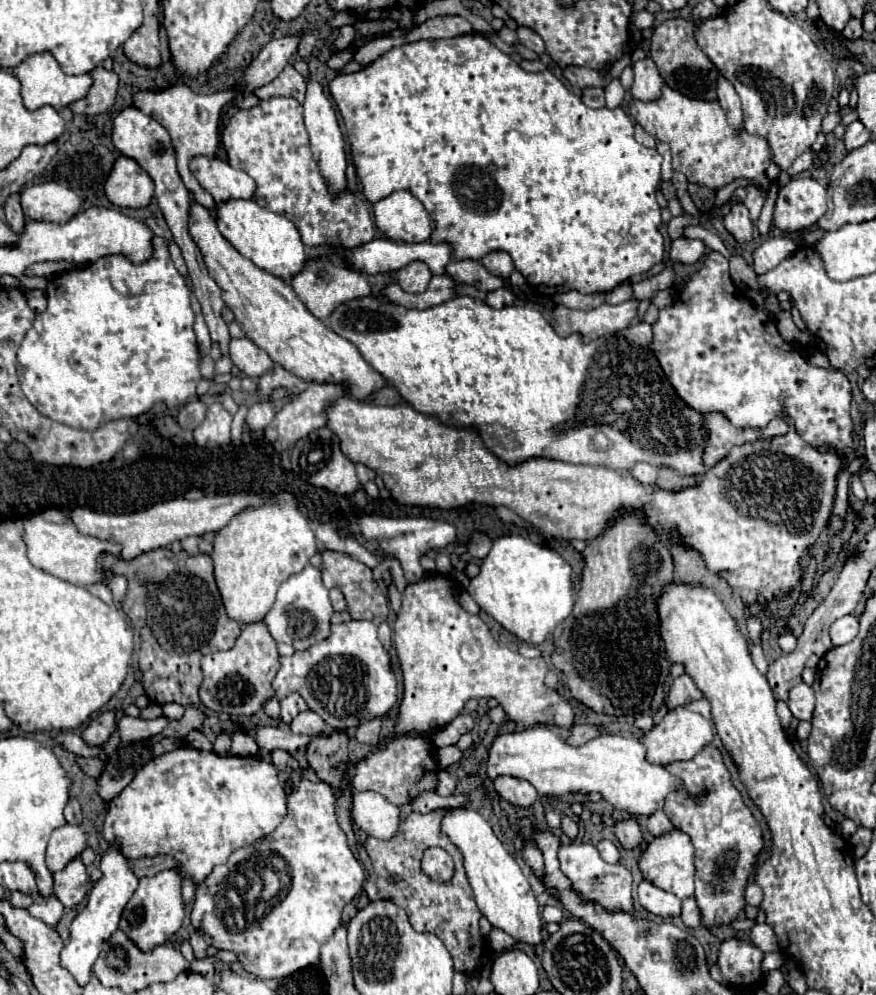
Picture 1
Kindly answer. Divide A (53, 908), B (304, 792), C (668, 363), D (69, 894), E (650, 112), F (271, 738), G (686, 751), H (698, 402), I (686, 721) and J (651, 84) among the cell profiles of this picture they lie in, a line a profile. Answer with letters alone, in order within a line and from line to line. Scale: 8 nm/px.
A
B
C H
D
E
F
G I
J

